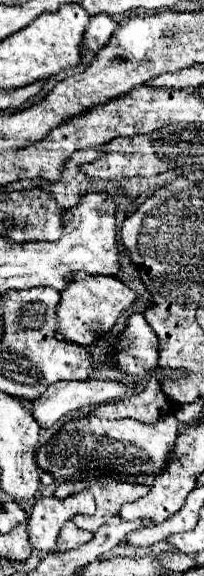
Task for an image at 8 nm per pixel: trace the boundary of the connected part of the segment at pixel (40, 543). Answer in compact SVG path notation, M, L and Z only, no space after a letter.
M90 490L58 500L54 496L40 498L28 518L30 544L42 552L54 552L60 528L74 514L94 514L94 496Z

